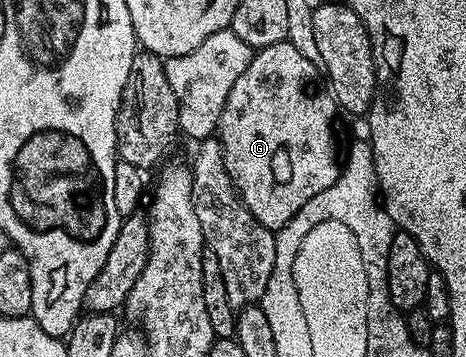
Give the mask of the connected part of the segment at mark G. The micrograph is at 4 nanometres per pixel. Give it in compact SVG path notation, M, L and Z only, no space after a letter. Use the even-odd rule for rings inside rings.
M288 40L272 43L257 50L251 56L248 67L232 91L228 91L228 103L218 120L216 136L222 143L222 154L228 175L248 211L264 227L275 231L283 229L320 191L332 187L340 172L340 149L334 146L334 113L336 102L318 82L319 66L316 66Z

